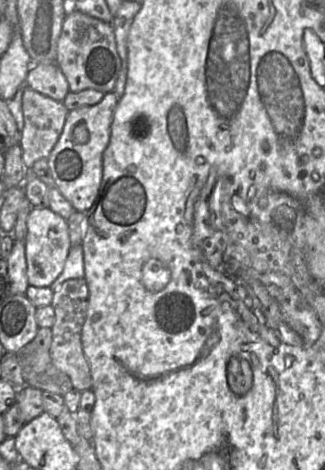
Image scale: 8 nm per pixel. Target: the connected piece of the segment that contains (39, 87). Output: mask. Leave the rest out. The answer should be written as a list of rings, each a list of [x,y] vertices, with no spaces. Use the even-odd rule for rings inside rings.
[[[33,64],[26,77],[29,88],[62,102],[69,92],[68,82],[61,69],[54,64]]]

